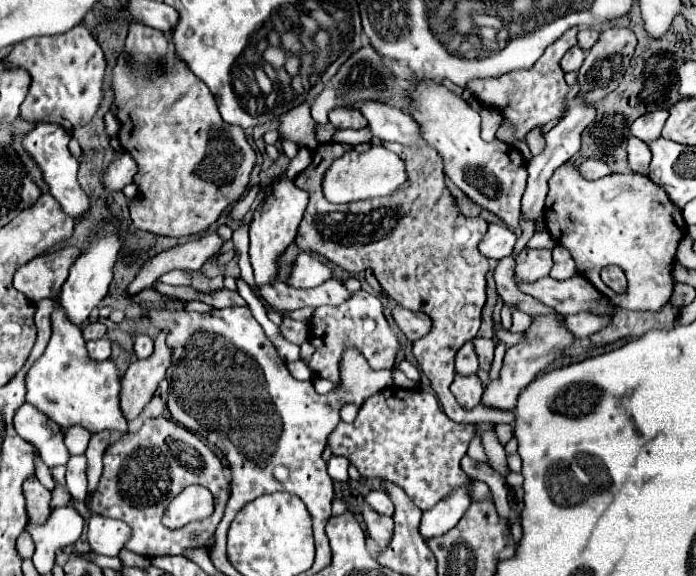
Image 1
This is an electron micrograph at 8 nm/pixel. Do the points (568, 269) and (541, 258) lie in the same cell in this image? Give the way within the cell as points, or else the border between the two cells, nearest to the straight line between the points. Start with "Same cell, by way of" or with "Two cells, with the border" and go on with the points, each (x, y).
Two cells, with the border (548, 277), (550, 270), (553, 267), (551, 247)

